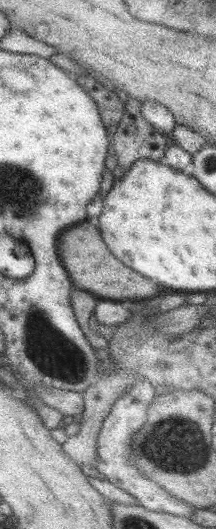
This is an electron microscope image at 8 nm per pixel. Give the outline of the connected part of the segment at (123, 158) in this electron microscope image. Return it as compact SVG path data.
M128 97L110 143L118 165L126 171L138 158L159 161L165 152L165 136L141 114L141 101Z

